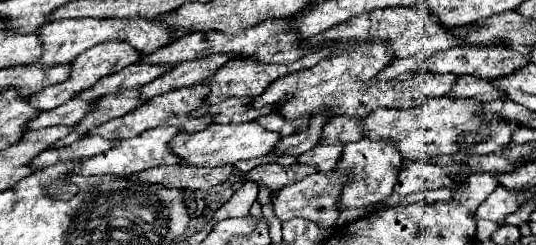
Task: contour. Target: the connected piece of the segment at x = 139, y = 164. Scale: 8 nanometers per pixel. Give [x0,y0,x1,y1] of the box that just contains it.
[74,127,180,175]

